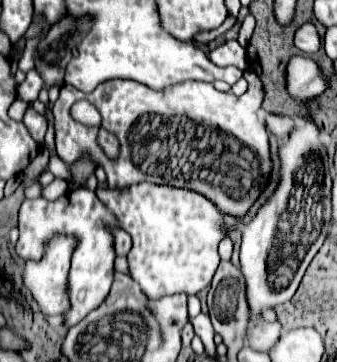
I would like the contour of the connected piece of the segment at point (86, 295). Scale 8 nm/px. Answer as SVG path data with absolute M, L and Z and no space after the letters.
M76 188L72 192L66 192L54 202L46 198L22 202L18 214L20 238L16 242L16 254L22 260L39 261L46 244L54 236L74 236L78 240L78 246L72 254L72 268L70 268L70 314L68 312L64 314L66 330L78 324L78 320L82 320L86 314L96 310L108 296L114 280L114 258L116 258L112 228L118 226L120 224L116 216L108 212L108 208L88 188Z

